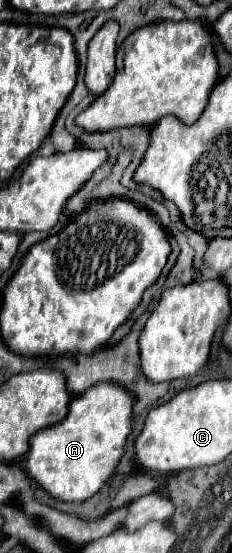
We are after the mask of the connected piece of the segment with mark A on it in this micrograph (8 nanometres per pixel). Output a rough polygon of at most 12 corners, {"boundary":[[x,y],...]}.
{"boundary":[[114,383],[74,397],[30,437],[24,471],[58,501],[114,473],[134,397]]}

